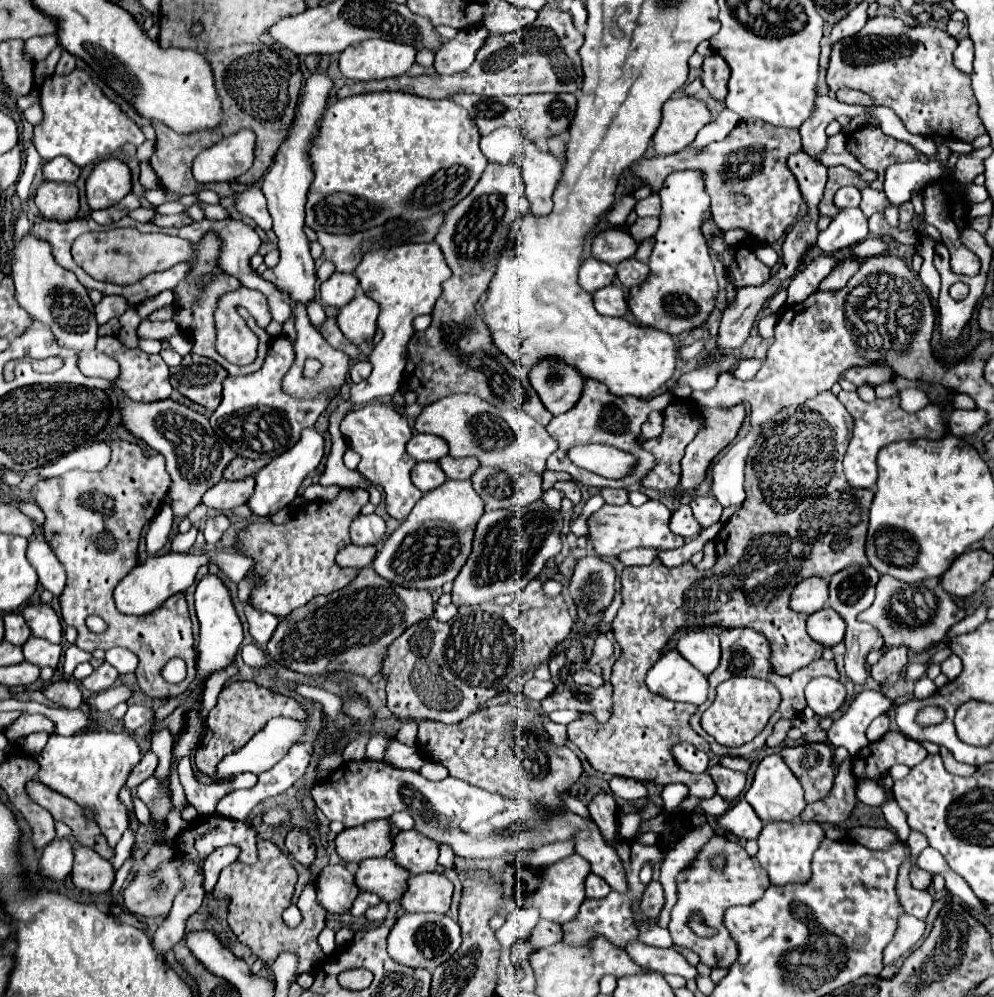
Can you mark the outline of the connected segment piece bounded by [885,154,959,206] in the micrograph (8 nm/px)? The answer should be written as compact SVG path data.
M951 154L947 162L915 160L903 164L891 164L885 172L885 194L893 206L901 206L911 200L915 190L923 190L927 184L939 180L945 170L955 168L959 154Z

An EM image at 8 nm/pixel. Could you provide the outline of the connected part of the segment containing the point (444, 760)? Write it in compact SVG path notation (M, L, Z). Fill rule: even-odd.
M513 704L477 710L457 724L421 720L419 744L429 754L429 760L443 764L459 780L507 798L531 798L553 808L563 804L559 794L567 792L583 772L579 758L567 746L553 746L549 742L535 710L521 710ZM485 746L495 746L497 756L491 760L485 758L481 754Z

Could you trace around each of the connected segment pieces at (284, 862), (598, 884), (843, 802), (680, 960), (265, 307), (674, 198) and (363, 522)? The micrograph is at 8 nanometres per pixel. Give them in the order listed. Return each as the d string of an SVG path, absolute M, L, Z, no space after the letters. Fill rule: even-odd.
M269 840L257 842L257 854L259 854L259 860L255 864L233 862L231 866L227 866L221 872L213 894L217 898L221 898L221 896L231 898L229 918L227 918L229 926L233 928L235 936L243 944L247 944L265 966L271 968L271 964L277 960L277 956L281 952L293 952L299 958L297 972L307 972L315 964L319 964L323 958L321 946L317 944L317 936L325 928L325 914L327 912L325 912L325 908L317 906L315 886L311 882L305 886L297 903L303 916L303 924L297 928L289 928L283 922L281 914L291 904L291 896L293 896L298 879L297 872L291 866L291 862L287 860L287 856Z
M589 872L589 876L585 878L585 892L589 898L603 898L605 892L609 892L611 888L603 882L603 878L599 878L597 874Z
M843 762L835 776L835 784L833 784L831 792L825 796L825 800L807 804L801 818L805 822L813 820L819 824L837 826L849 818L855 804L857 804L857 798L855 798L853 774L849 774L849 762Z
M631 942L627 946L627 954L641 966L647 966L653 972L659 974L677 974L685 980L697 978L697 968L691 966L683 954L679 954L675 948L653 948L645 946L643 942Z
M244 286L241 288L224 294L219 299L217 310L214 314L216 334L225 334L225 326L229 326L229 308L236 308L243 306L255 320L261 328L265 328L273 318L269 314L269 304L267 304L267 298L265 294L261 292L249 289Z
M679 170L665 178L661 198L661 226L655 234L655 248L649 260L649 276L643 284L629 290L629 310L641 326L663 330L671 336L701 326L713 310L717 296L715 268L705 236L701 234L703 214L709 210L705 192L705 174L701 170Z
M359 514L349 528L351 542L357 546L375 546L385 536L385 520L379 514Z

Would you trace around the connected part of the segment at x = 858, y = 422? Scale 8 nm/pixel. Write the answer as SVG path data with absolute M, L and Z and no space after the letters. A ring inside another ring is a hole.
M841 390L837 398L841 400L841 404L849 410L849 414L853 416L853 432L849 438L849 446L843 458L843 468L845 468L845 476L847 482L853 488L875 488L875 480L877 480L877 452L891 442L897 440L915 440L915 438L927 438L927 440L939 440L947 434L947 426L943 420L943 408L939 404L927 404L923 410L919 410L917 414L909 414L899 406L899 396L887 398L887 400L873 400L873 402L863 402L857 392L847 392Z

